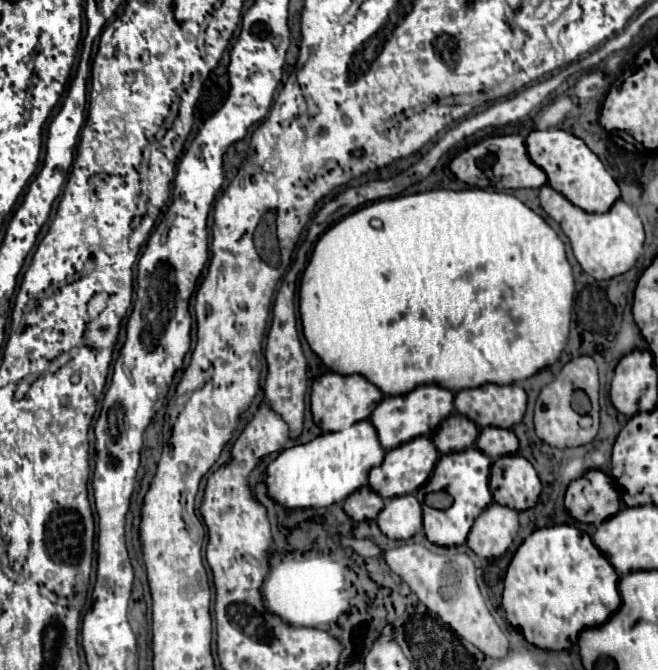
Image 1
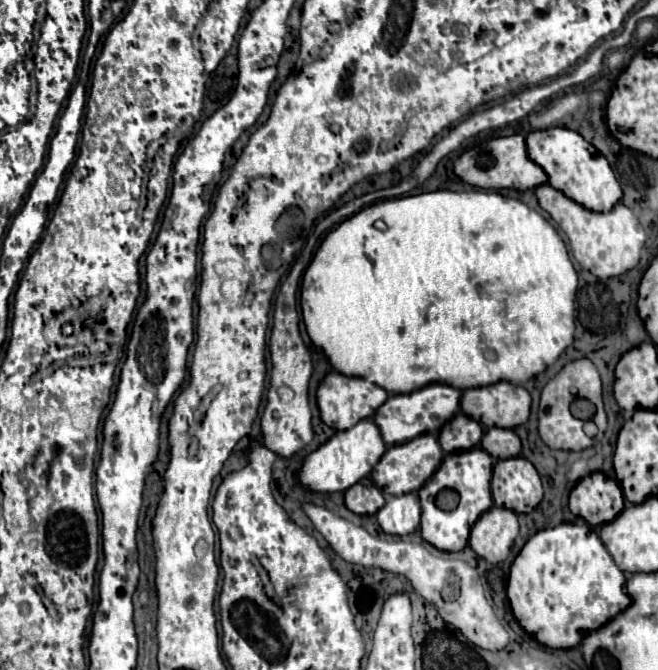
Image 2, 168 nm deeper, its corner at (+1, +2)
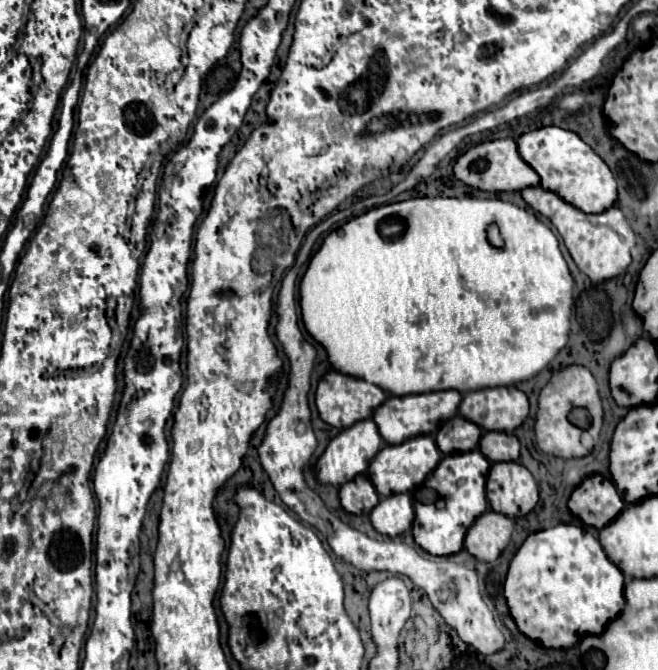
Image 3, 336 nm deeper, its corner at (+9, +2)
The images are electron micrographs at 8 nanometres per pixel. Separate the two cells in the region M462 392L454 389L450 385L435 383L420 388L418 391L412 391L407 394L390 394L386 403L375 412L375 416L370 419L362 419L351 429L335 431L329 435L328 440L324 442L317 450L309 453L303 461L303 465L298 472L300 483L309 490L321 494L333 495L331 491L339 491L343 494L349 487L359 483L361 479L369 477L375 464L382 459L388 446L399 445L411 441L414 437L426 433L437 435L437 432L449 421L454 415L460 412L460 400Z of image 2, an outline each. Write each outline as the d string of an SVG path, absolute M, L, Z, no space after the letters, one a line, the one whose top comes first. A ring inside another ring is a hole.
M435 383L412 393L390 394L386 403L375 412L372 420L379 427L385 444L399 445L426 433L437 435L441 427L460 412L461 399L460 390L450 385Z
M372 418L362 419L351 429L335 431L327 438L324 444L306 456L298 472L298 479L305 488L330 496L333 495L331 491L343 494L361 479L369 477L375 464L388 449L379 427Z

